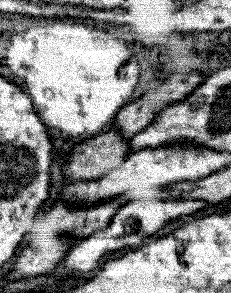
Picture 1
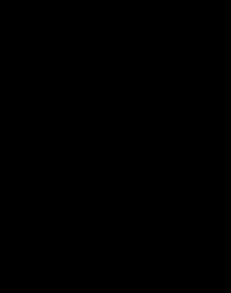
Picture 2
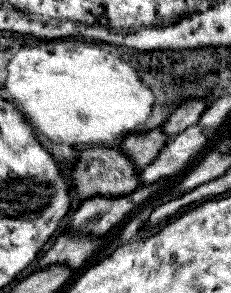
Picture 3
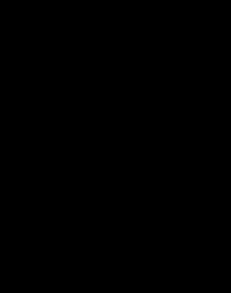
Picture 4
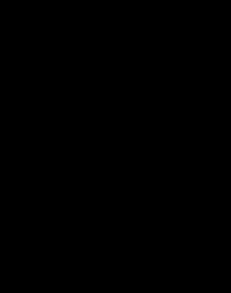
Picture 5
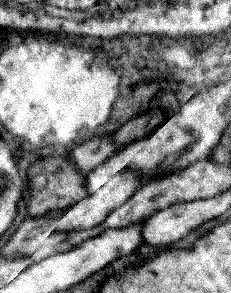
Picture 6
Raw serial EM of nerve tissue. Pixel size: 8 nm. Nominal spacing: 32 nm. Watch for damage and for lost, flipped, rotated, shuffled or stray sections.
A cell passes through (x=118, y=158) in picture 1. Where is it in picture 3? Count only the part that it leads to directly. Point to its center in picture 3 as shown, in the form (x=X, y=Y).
(x=110, y=171)

